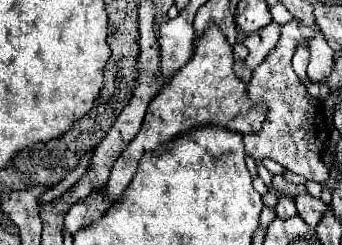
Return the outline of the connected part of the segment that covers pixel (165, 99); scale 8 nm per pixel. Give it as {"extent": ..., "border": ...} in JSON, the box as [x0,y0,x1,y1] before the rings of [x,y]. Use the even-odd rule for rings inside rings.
{"extent":[105,27,265,203],"border":[[[207,27],[201,41],[195,47],[193,57],[187,61],[185,67],[173,75],[173,79],[157,93],[157,97],[151,101],[147,115],[143,119],[143,127],[139,135],[131,141],[131,145],[119,155],[115,161],[109,181],[105,183],[105,197],[111,203],[117,203],[131,183],[139,159],[149,153],[157,151],[159,145],[179,137],[181,133],[187,133],[189,129],[195,127],[205,127],[205,125],[219,125],[223,129],[235,131],[235,133],[255,133],[261,129],[261,123],[265,119],[265,107],[253,107],[245,99],[245,83],[233,73],[233,49],[229,47],[225,35],[217,27]],[[185,121],[185,125],[183,125]],[[179,129],[179,131],[175,131]]]}

